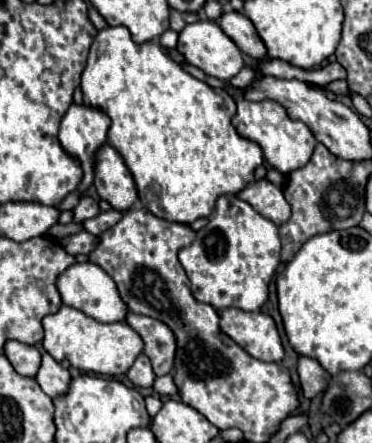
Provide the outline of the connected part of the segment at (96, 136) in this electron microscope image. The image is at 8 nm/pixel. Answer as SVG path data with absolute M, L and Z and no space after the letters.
M71 104L71 108L67 110L67 114L63 116L61 120L61 128L59 128L59 142L63 146L63 150L79 160L81 164L81 170L83 170L83 180L79 184L77 190L68 196L66 196L60 203L58 209L60 211L72 210L79 202L79 196L86 192L87 188L93 184L93 174L95 174L95 156L97 156L97 150L101 146L107 144L107 132L109 132L109 126L111 126L111 120L109 116L105 116L101 110L95 110L95 108L87 108L87 106L77 106L77 104Z

